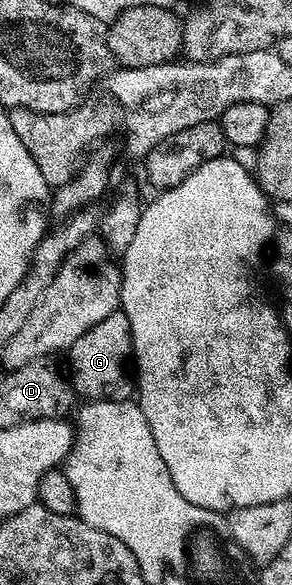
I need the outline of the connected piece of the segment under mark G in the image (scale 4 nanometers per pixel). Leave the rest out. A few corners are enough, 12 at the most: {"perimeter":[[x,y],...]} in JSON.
{"perimeter":[[111,313],[67,350],[73,394],[127,401],[130,319]]}

